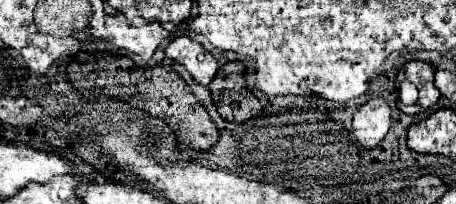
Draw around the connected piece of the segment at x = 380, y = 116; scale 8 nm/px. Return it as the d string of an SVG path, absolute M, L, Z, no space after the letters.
M372 98L354 114L354 136L364 148L376 148L390 130L390 106L384 98Z

